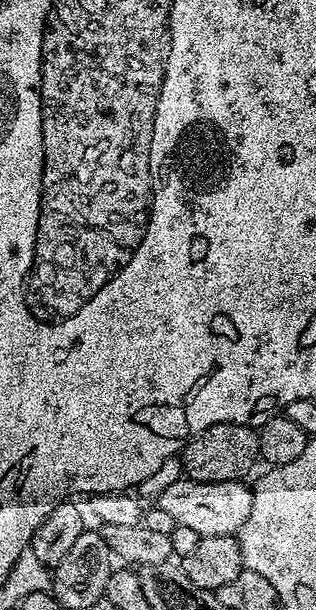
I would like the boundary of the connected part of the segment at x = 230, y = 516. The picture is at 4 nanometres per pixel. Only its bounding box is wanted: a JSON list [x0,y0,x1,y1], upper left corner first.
[157,477,256,537]

